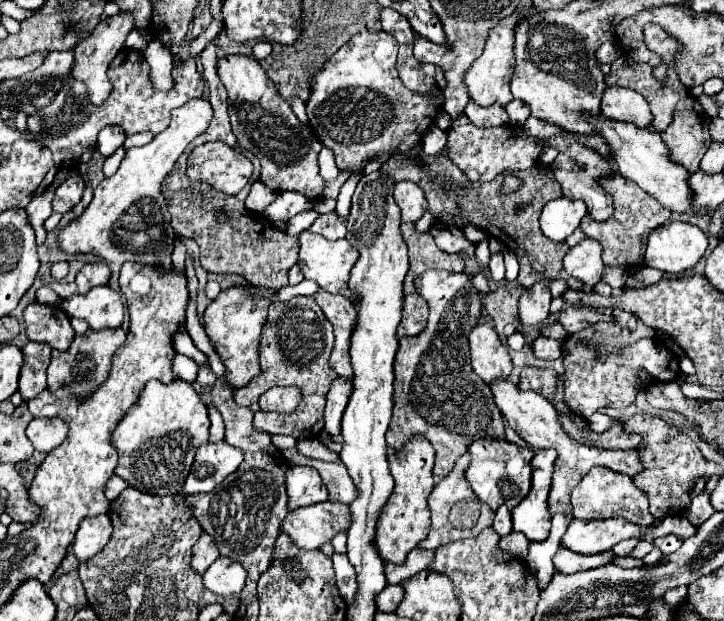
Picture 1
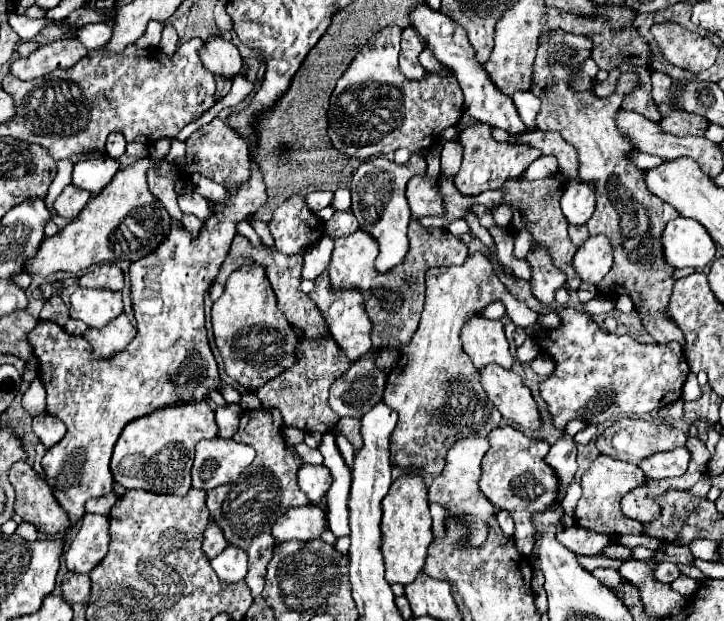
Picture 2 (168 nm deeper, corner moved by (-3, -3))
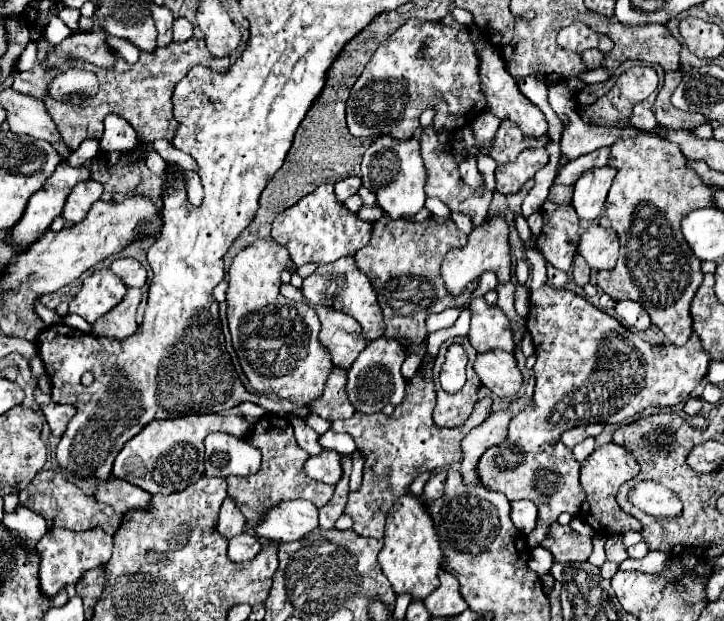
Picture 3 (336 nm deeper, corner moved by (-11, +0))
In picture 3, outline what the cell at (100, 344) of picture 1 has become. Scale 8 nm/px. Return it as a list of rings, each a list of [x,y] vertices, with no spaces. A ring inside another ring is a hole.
[[[129,288],[121,304],[117,304],[111,312],[107,312],[97,322],[93,322],[91,332],[95,336],[115,336],[115,338],[127,338],[135,334],[137,332],[135,310],[139,302],[141,302],[141,290]]]

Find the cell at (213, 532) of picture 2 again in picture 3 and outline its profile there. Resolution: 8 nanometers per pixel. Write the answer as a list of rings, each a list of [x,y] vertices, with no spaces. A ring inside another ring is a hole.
[[[225,498],[225,502],[221,504],[219,510],[219,520],[217,520],[217,530],[223,538],[231,540],[233,536],[239,536],[243,532],[245,526],[245,518],[239,512],[239,508],[233,504],[231,498]]]

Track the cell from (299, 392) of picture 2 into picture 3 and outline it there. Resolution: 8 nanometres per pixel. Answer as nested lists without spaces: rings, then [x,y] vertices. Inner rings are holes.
[[[335,366],[331,370],[331,374],[327,376],[327,384],[325,384],[323,394],[309,404],[309,412],[315,412],[325,420],[351,418],[355,410],[347,400],[345,380],[347,380],[347,372],[339,366]]]

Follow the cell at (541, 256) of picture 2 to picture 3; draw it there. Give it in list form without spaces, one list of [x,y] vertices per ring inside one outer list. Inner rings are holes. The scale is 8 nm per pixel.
[[[549,200],[541,206],[541,212],[543,228],[537,248],[549,264],[567,272],[579,244],[579,216],[573,206],[559,206]]]

